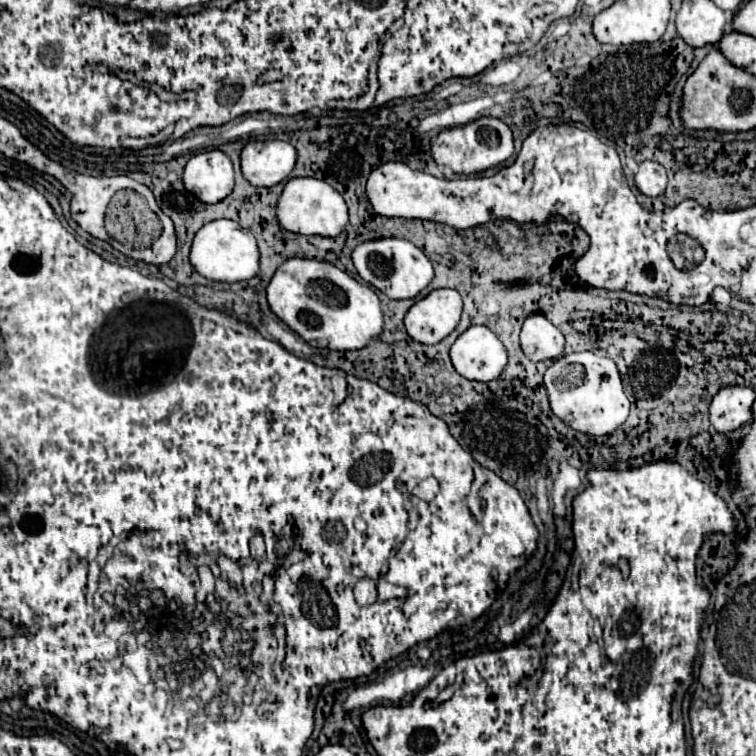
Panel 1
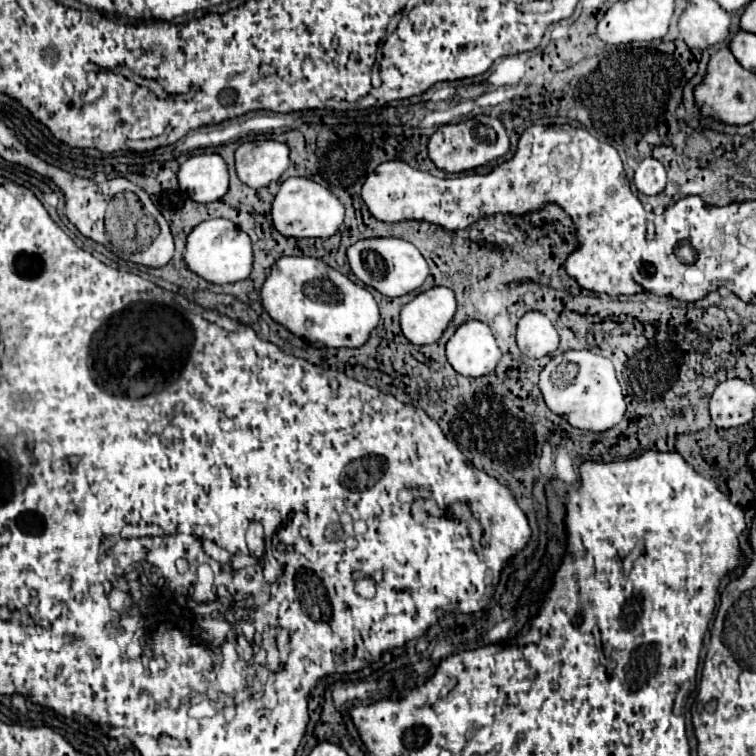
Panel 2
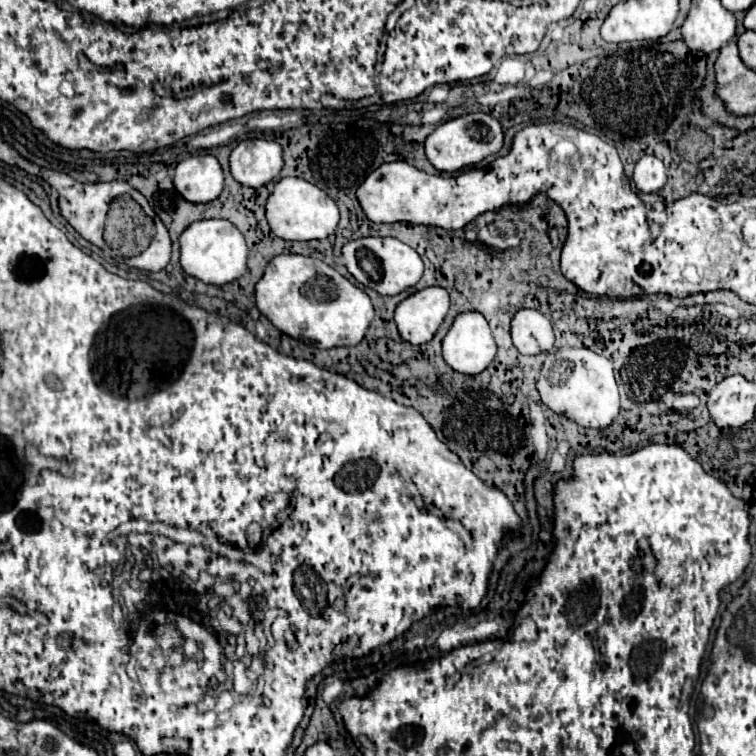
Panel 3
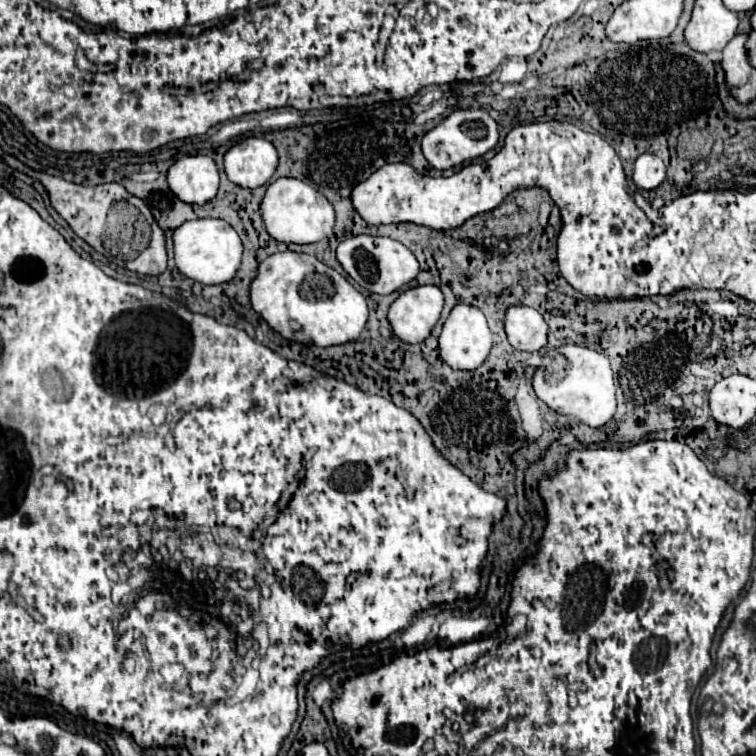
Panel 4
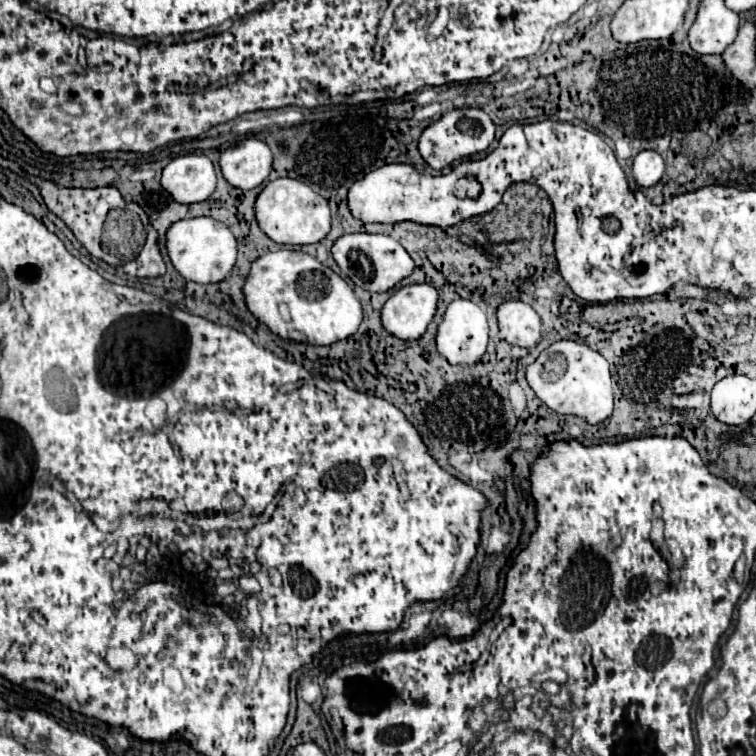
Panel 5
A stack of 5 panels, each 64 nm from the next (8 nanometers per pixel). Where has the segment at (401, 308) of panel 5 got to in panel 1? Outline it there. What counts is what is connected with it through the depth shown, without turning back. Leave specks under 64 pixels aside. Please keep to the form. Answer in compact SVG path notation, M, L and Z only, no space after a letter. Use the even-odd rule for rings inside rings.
M438 288L416 300L404 316L406 332L420 344L438 344L458 324L462 298L456 290Z

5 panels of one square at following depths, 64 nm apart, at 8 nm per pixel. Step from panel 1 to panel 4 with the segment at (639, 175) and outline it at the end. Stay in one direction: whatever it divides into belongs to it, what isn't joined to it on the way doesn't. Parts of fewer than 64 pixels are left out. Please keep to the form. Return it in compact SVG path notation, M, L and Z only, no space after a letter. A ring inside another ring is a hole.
M640 154L634 162L634 176L632 180L636 182L638 188L642 190L654 190L662 184L662 180L666 178L666 166L662 162L662 158L658 158L656 154Z

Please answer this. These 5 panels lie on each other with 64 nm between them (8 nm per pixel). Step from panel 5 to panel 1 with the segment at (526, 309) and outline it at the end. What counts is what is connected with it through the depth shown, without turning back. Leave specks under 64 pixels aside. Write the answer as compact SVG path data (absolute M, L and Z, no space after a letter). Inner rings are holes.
M530 314L522 324L520 346L532 362L554 360L562 356L564 336L544 314Z

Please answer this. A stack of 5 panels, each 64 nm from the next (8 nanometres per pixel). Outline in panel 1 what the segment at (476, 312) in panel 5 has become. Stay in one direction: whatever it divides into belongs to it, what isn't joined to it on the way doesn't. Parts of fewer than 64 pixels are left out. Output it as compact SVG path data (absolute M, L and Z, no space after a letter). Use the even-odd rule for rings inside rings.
M486 326L466 328L450 348L450 358L456 372L468 380L496 380L508 358L502 342Z

